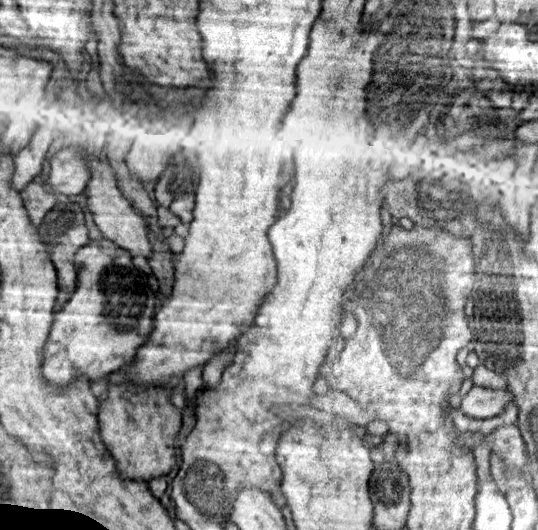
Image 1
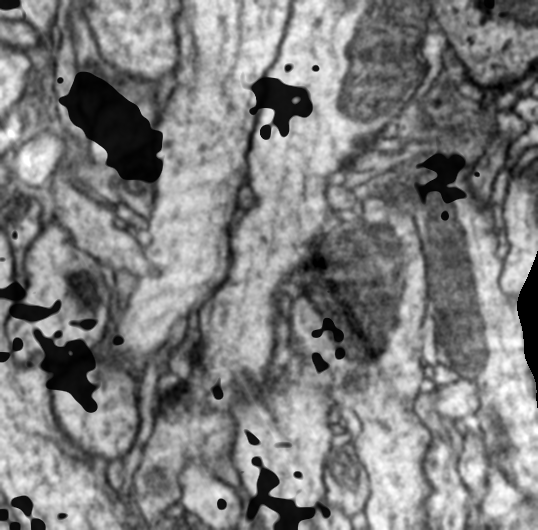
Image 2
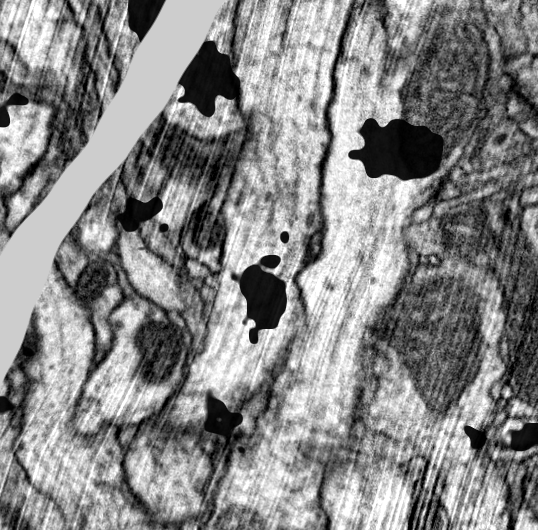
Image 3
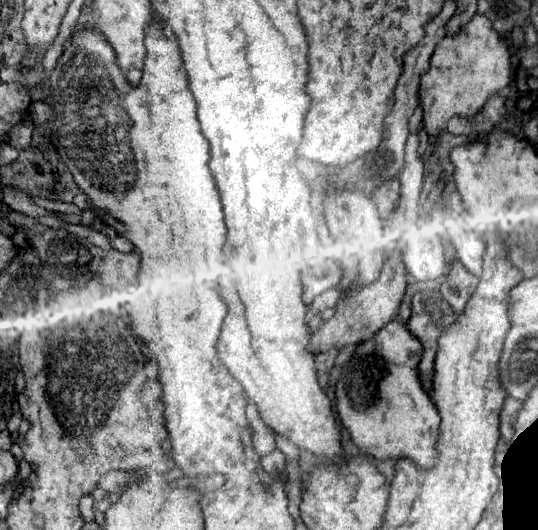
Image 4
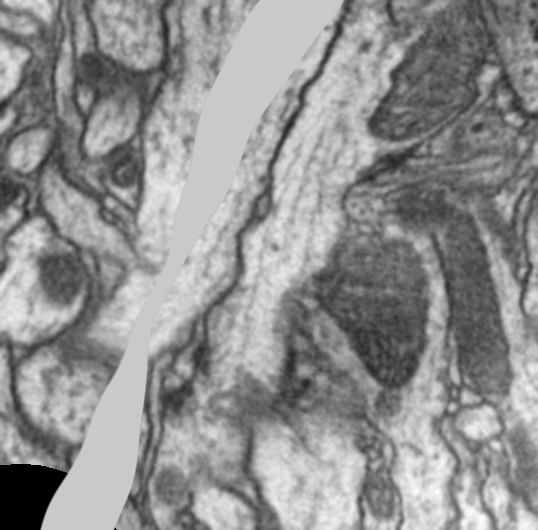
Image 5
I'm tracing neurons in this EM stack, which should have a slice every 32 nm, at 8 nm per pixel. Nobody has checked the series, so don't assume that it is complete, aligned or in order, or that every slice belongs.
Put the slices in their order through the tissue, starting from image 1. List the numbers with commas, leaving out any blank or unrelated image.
1, 3, 4, 5, 2

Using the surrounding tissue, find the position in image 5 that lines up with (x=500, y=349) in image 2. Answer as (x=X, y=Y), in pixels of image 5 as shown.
(x=524, y=373)

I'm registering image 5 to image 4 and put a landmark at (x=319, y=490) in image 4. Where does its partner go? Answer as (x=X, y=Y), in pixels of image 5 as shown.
(x=93, y=390)

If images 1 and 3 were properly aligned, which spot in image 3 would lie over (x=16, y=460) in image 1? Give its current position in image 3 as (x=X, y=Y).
(x=46, y=514)

